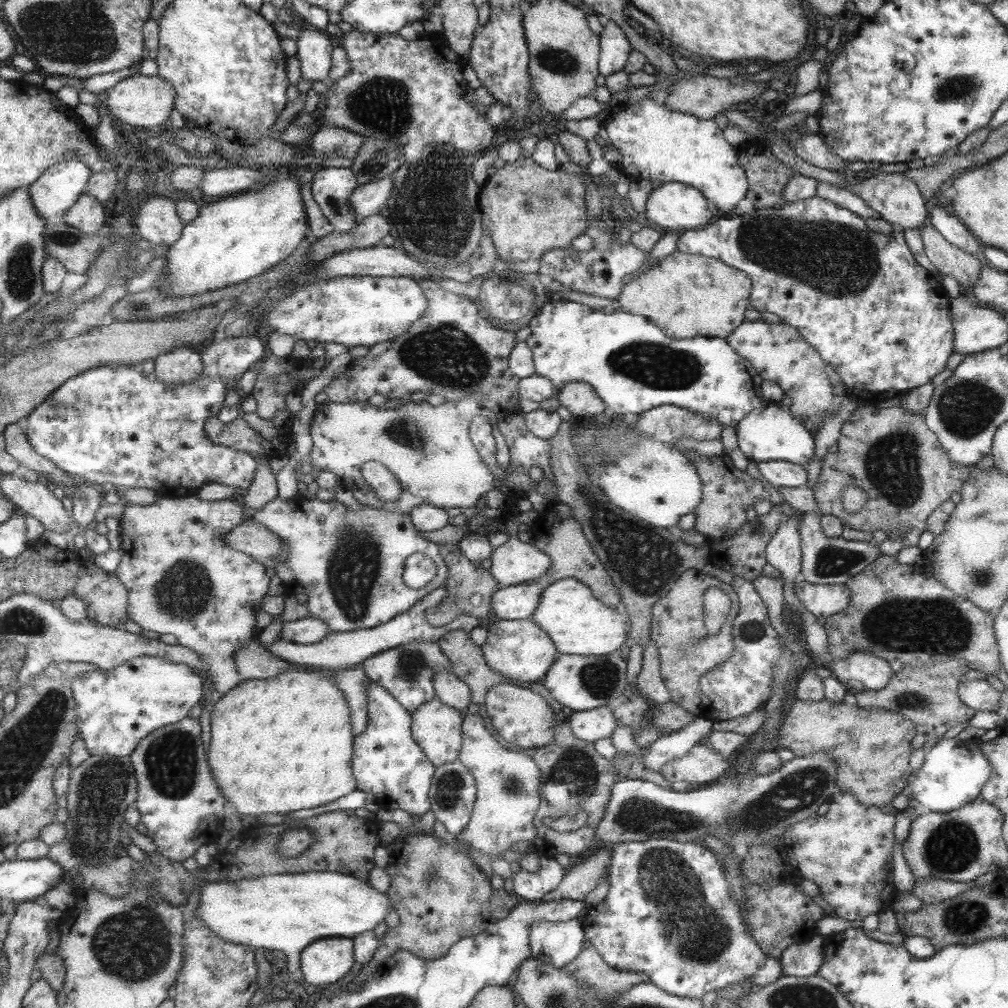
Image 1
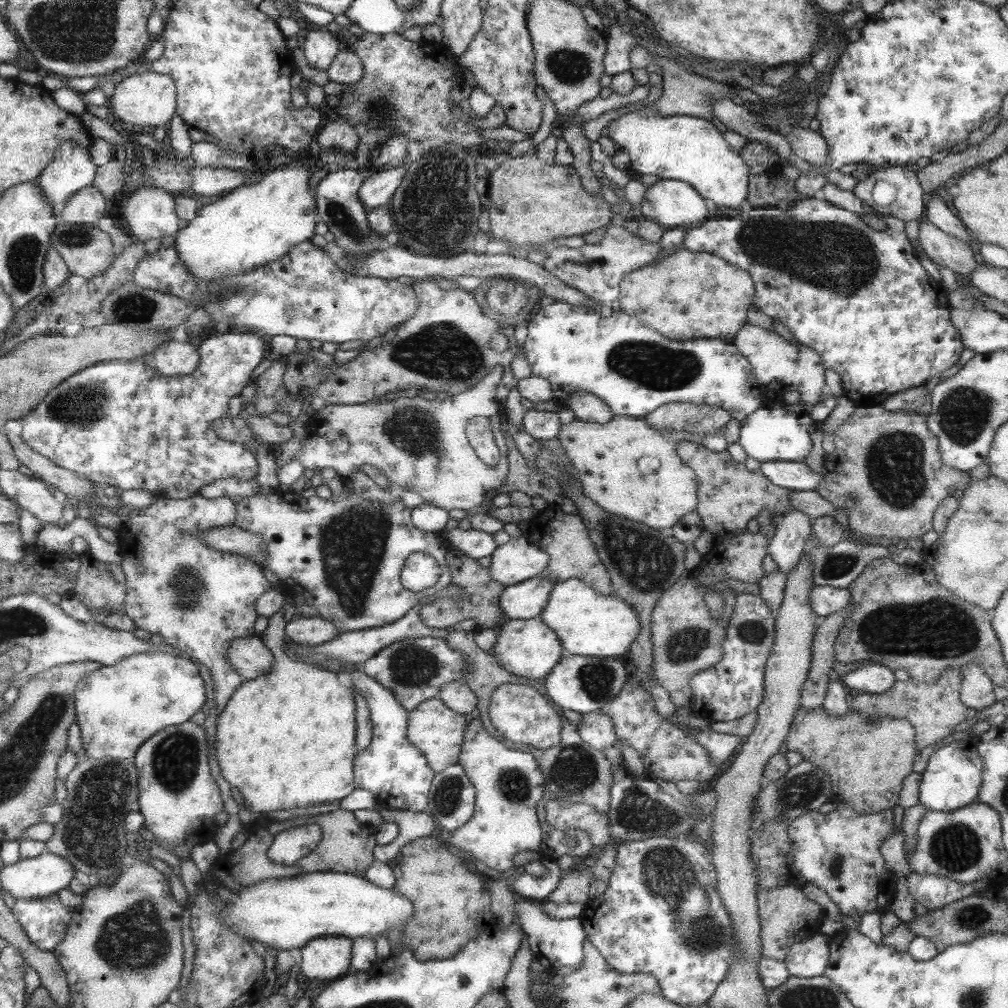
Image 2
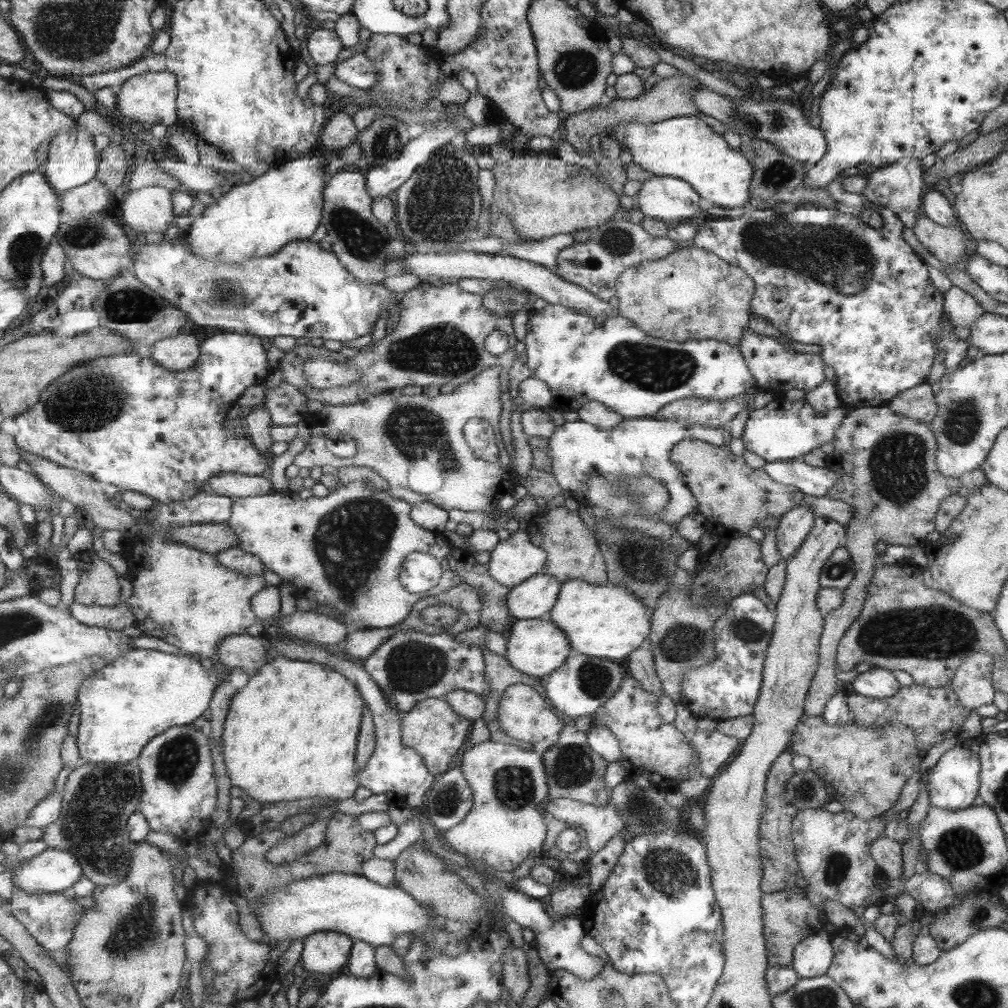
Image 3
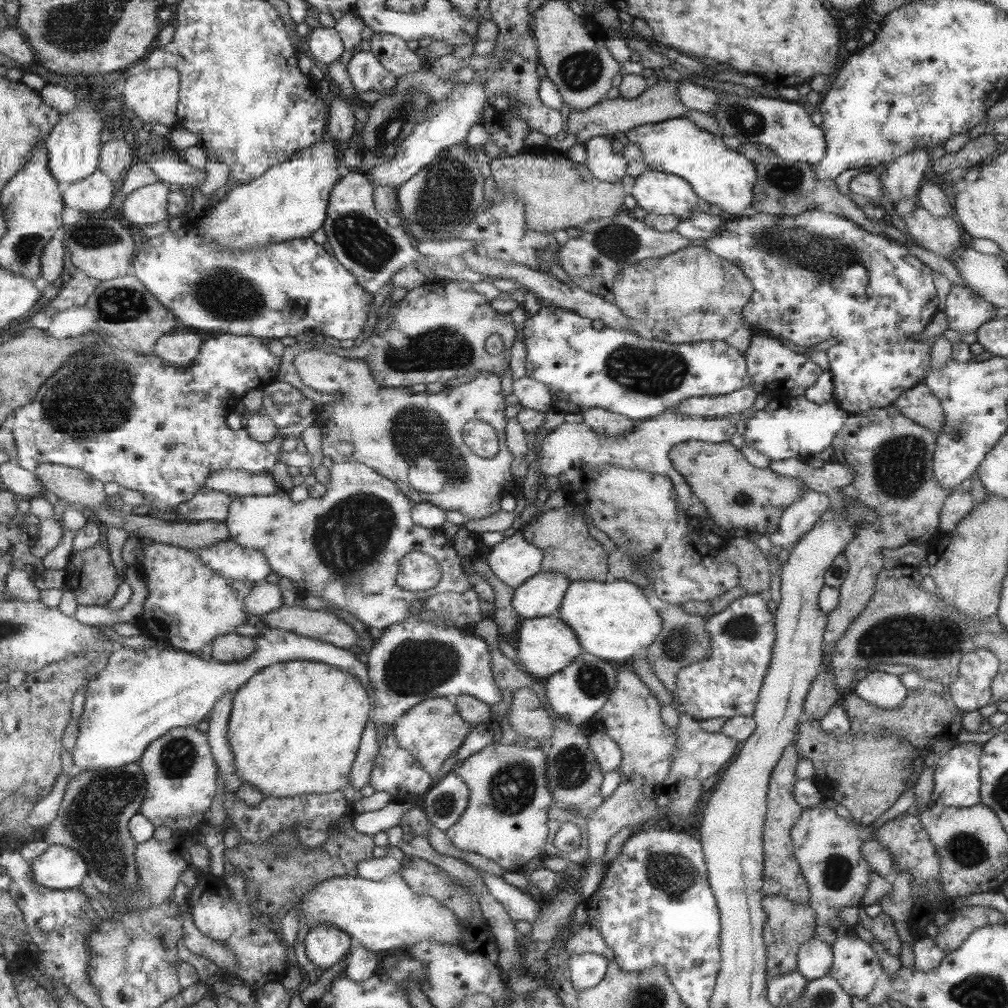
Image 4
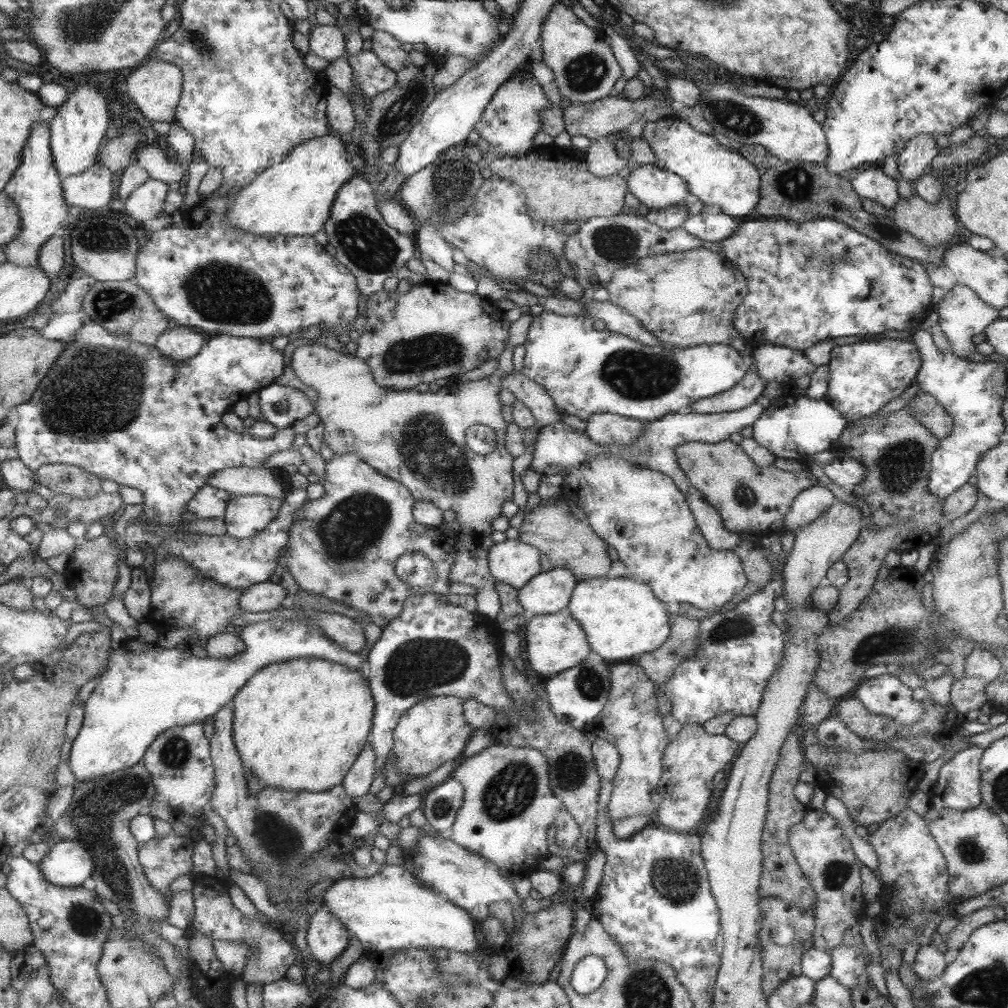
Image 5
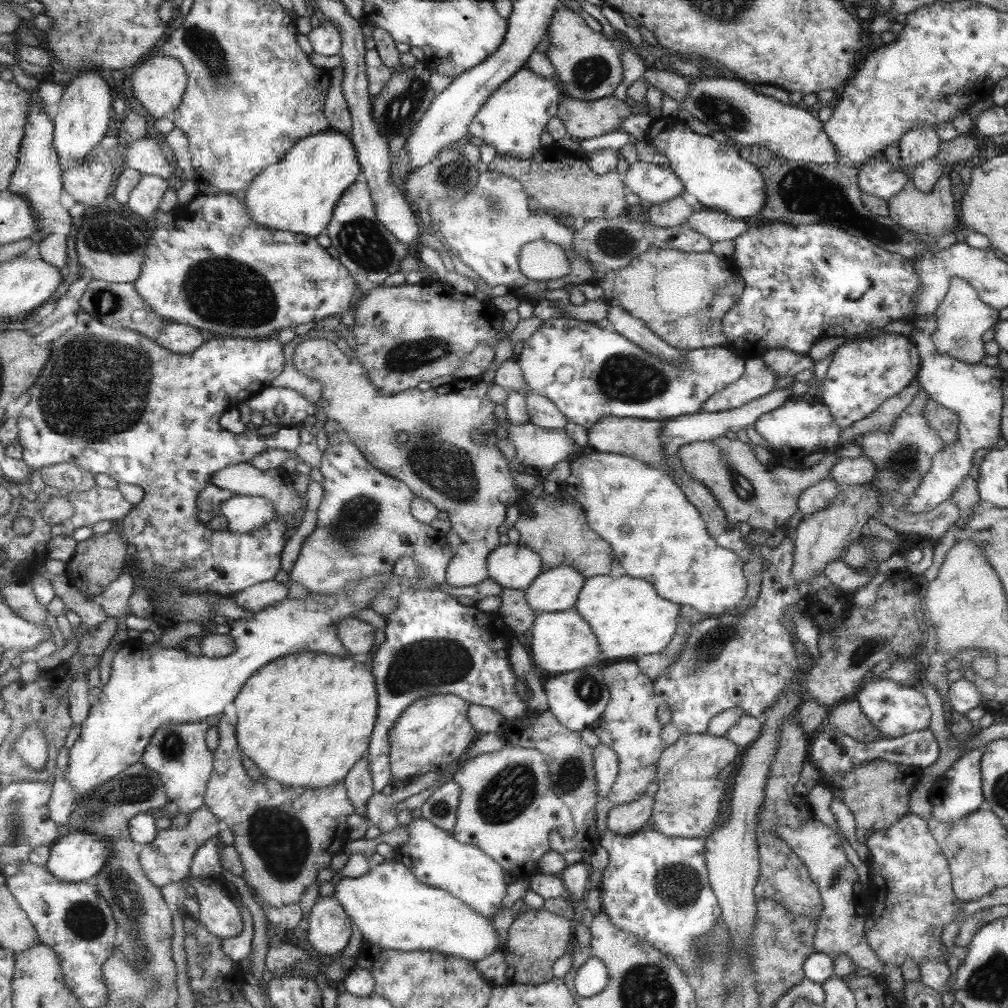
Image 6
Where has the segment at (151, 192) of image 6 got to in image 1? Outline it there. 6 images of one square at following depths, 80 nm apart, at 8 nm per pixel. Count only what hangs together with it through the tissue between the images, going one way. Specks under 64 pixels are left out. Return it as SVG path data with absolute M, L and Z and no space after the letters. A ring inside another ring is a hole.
M148 196L136 210L136 232L153 245L173 246L184 233L186 223L172 199Z

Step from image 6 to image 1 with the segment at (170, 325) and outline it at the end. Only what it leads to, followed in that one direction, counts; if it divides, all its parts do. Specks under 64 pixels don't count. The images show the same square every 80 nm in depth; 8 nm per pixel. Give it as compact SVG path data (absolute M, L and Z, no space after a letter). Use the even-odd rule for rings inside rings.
M183 346L169 354L160 355L154 360L153 375L167 385L195 382L203 377L202 354L193 347Z

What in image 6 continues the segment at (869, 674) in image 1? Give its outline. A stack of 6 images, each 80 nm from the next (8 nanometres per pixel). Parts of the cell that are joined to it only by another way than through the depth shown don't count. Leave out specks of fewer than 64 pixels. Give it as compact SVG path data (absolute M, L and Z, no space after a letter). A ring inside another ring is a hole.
M868 677L855 692L862 713L880 732L880 738L890 739L927 728L930 710L926 698L913 686L901 685L888 679Z

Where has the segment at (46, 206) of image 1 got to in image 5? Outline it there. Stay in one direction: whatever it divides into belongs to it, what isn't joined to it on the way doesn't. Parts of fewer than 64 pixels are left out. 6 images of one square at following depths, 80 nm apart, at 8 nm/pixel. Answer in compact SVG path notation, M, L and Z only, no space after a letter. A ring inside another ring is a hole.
M84 84L70 94L69 100L58 107L58 115L50 124L51 150L54 151L54 163L61 177L83 174L99 161L100 151L104 149L105 137L109 130L109 107L107 100L91 84Z

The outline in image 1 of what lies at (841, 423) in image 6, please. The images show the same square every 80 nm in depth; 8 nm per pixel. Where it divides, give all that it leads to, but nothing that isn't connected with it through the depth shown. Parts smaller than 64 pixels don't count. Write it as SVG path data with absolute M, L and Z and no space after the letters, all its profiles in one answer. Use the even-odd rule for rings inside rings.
M811 197L805 200L795 201L795 202L785 202L781 204L781 206L775 206L771 208L754 208L746 213L741 213L740 215L735 214L727 214L725 217L717 219L711 224L707 226L700 227L697 230L684 230L682 232L678 232L676 238L676 250L682 252L683 254L701 254L706 256L707 258L715 258L719 259L721 262L726 263L727 266L735 267L737 270L743 271L746 275L750 277L750 281L752 282L750 286L750 298L749 298L749 307L757 310L757 312L772 312L779 316L780 321L783 324L787 324L791 326L793 330L797 330L798 334L802 336L803 339L806 340L810 346L814 347L814 350L818 352L823 360L825 360L826 365L831 370L837 373L839 380L843 383L843 387L847 392L849 392L849 396L853 396L853 398L857 398L859 402L867 402L868 405L875 405L879 402L884 402L888 399L899 398L899 396L910 392L912 389L923 386L923 384L927 384L933 379L941 370L943 370L943 366L945 366L945 362L947 362L947 358L951 356L955 352L954 350L954 328L953 328L953 320L950 318L950 299L945 293L943 288L939 288L940 283L937 280L933 280L929 274L927 274L927 270L925 268L921 268L915 260L913 260L913 256L909 254L909 250L907 250L907 246L905 246L905 242L903 242L903 236L901 236L901 229L893 226L894 231L892 234L877 234L875 231L872 231L867 225L866 221L863 221L862 218L859 218L856 214L853 214L850 210L846 208L841 208L828 200L823 200L822 198Z

